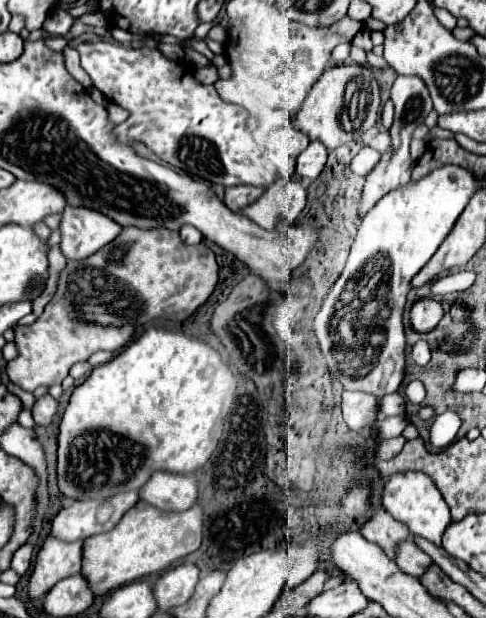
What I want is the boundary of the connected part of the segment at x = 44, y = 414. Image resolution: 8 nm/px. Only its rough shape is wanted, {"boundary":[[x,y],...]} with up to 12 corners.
{"boundary":[[50,394],[38,398],[32,416],[38,426],[48,426],[58,412]]}

